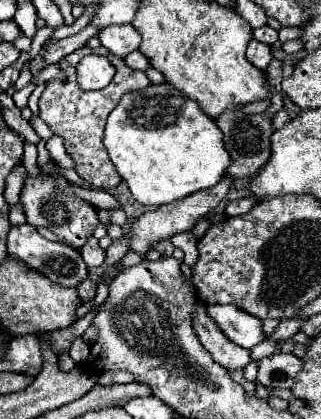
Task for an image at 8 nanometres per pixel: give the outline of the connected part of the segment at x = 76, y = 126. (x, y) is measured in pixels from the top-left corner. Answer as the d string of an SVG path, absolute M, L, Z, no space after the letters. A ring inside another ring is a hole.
M82 47L66 57L60 59L58 63L60 71L64 73L64 79L52 79L46 83L46 89L40 95L38 107L40 107L40 119L52 129L54 135L60 135L64 139L64 147L66 153L74 159L74 169L76 173L92 187L92 189L114 189L120 185L120 175L114 171L114 165L110 163L106 149L102 145L102 135L104 135L104 125L106 125L106 117L110 115L110 111L118 105L118 101L122 99L124 93L128 91L136 91L136 89L144 89L150 85L148 77L142 71L134 71L130 67L126 67L122 57L112 55L110 51L106 51L106 47L98 47L98 49L88 49ZM84 55L104 55L110 59L110 63L116 69L116 75L112 79L112 83L108 87L104 87L102 91L82 91L76 83L76 65Z

